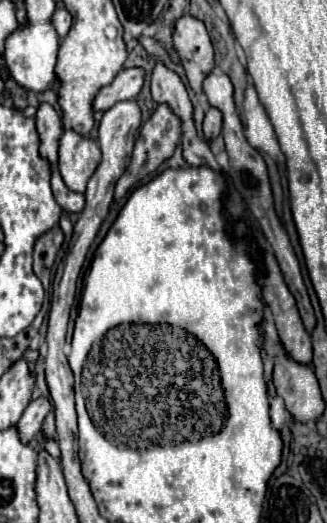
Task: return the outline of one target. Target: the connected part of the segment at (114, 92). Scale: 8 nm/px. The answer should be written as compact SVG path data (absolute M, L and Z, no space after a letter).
M142 68L120 70L118 76L108 86L100 88L98 94L94 96L94 102L92 102L94 112L106 112L116 102L134 100L138 96L142 84L144 84L144 70Z

